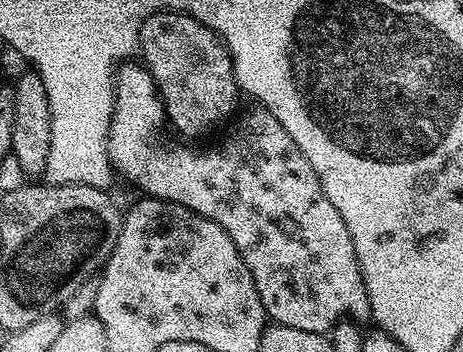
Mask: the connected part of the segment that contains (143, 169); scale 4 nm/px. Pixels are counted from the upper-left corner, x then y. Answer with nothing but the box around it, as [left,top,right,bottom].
[108,62,372,334]

